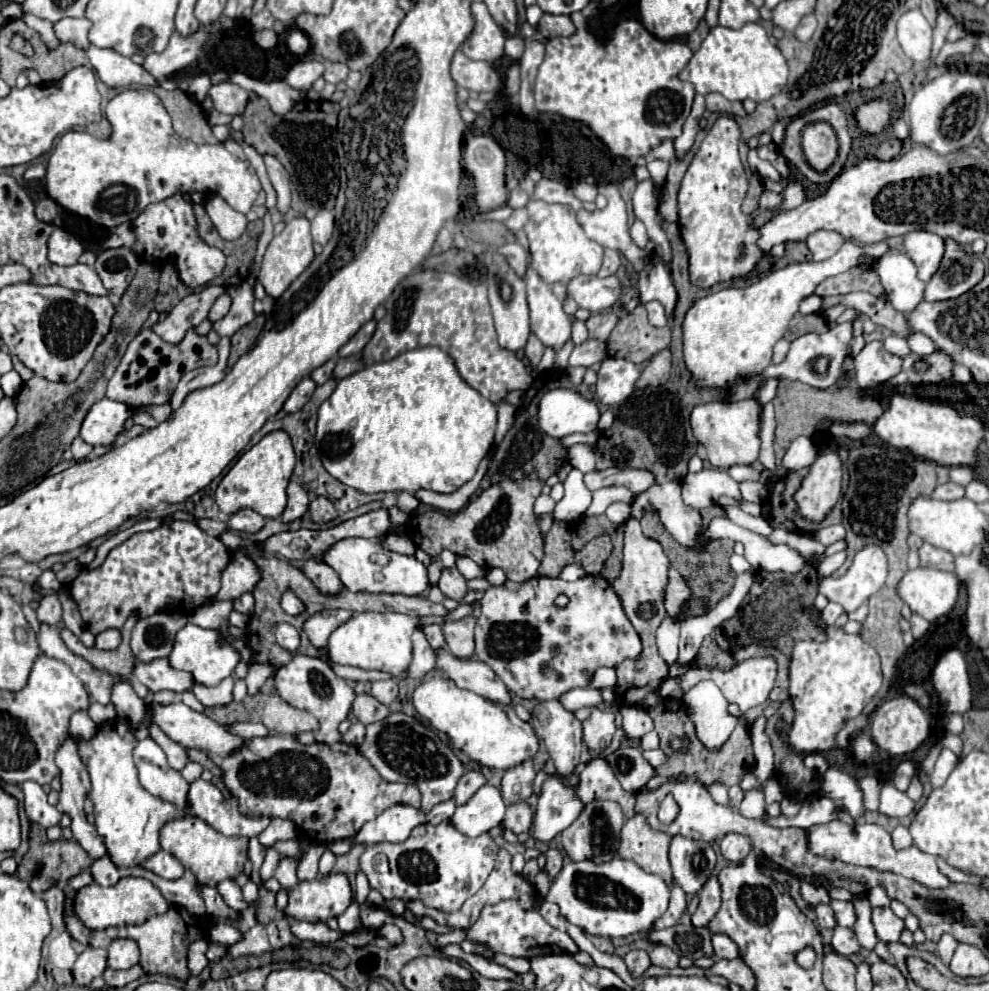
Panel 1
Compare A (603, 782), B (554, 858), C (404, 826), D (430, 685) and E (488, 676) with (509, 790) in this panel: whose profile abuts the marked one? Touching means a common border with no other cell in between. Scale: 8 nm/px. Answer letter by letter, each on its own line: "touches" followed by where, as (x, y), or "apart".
A: apart
B: apart
C: apart
D: touches (518, 763)
E: apart

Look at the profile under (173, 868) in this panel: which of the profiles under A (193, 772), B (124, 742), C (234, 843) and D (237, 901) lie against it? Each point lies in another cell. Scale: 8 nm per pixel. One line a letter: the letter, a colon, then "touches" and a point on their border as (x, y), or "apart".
A: apart
B: touches (150, 856)
C: touches (176, 858)
D: apart

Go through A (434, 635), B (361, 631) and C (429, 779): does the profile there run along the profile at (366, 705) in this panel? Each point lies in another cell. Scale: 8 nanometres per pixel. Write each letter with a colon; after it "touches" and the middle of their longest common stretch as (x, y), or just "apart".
A: apart
B: apart
C: touches (379, 720)

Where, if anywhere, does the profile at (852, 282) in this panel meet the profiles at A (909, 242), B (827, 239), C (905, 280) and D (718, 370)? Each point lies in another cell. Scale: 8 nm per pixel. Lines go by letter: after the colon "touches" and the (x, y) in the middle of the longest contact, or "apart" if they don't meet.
A: apart
B: apart
C: touches (880, 282)
D: touches (833, 276)

